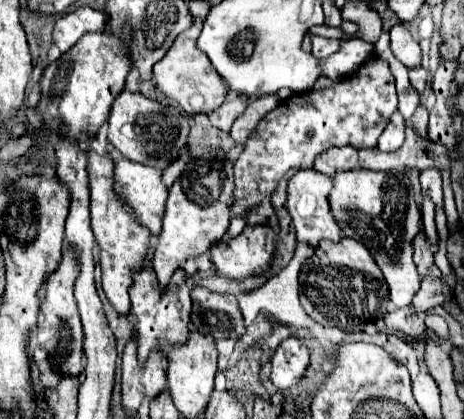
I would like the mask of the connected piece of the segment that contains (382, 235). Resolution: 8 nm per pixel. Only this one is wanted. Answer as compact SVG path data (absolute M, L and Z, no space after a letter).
M352 169L338 173L330 193L332 215L342 227L344 237L360 241L380 265L388 287L390 299L396 307L406 307L420 289L420 275L412 261L414 237L422 231L422 213L418 211L414 189L406 173L386 173Z

